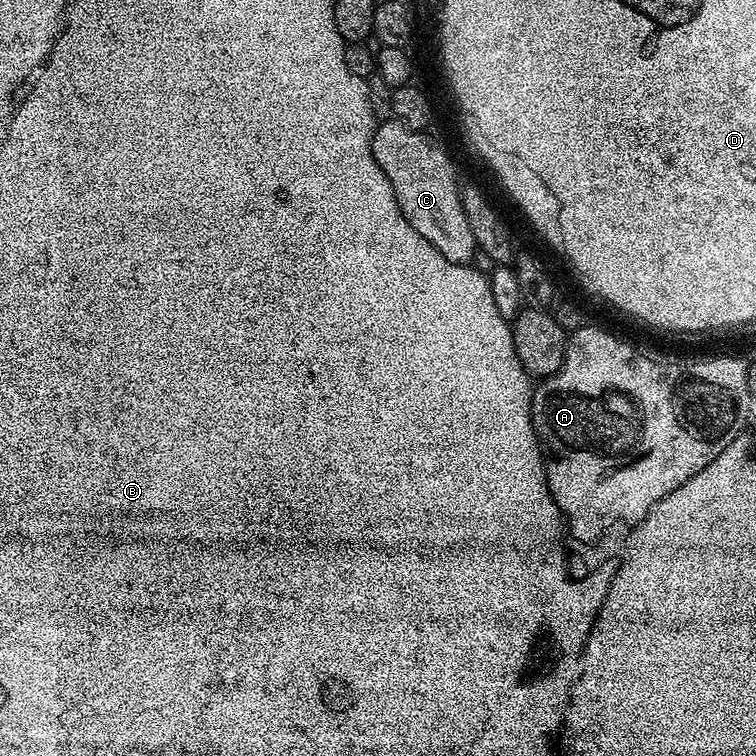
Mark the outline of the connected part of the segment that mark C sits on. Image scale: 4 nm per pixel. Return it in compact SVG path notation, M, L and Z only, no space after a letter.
M388 118L385 124L377 123L372 133L372 153L374 162L382 166L382 174L390 178L390 186L394 186L394 198L410 226L442 254L455 264L468 264L472 255L477 255L476 239L470 230L470 222L466 222L466 210L458 196L457 190L452 187L452 172L449 171L448 160L445 160L445 149L439 147L432 140L427 140L424 132L416 132L406 127L395 118Z

